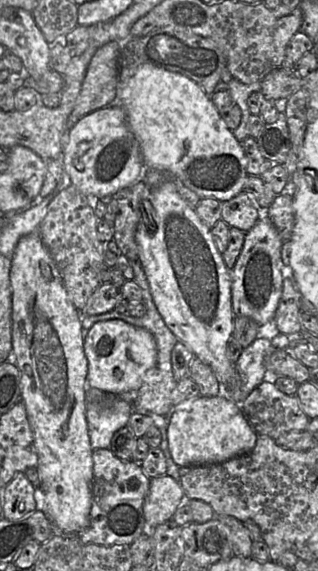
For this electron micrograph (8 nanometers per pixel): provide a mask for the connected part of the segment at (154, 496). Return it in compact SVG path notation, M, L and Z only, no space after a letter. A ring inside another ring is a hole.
M169 475L151 478L149 492L143 504L143 534L151 536L157 526L171 520L185 500L182 486Z

